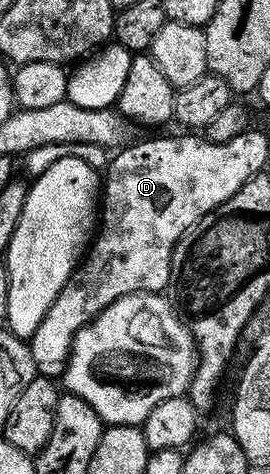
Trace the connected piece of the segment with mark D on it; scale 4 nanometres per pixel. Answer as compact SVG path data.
M245 131L236 134L234 139L224 142L223 144L214 144L198 134L182 135L186 136L158 136L155 140L142 140L139 144L134 144L131 148L124 149L123 152L115 151L113 153L113 155L115 154L114 168L110 168L107 172L104 172L104 187L100 192L100 219L96 224L96 235L93 237L88 251L85 253L84 259L79 263L78 267L75 268L74 273L68 278L68 282L60 290L56 302L52 302L52 306L48 306L48 314L44 314L44 318L40 322L36 334L32 334L29 338L28 343L32 350L32 358L36 362L38 375L49 376L51 378L61 377L63 373L65 373L66 364L70 361L70 347L74 341L74 336L82 327L90 323L95 316L100 315L112 302L116 302L125 296L130 296L133 292L161 293L170 282L170 259L174 253L175 242L177 242L201 216L208 215L213 208L219 208L225 200L232 198L232 194L236 194L240 190L240 186L246 184L248 179L247 173L242 173L242 168L238 165L238 144L245 142L247 137Z

